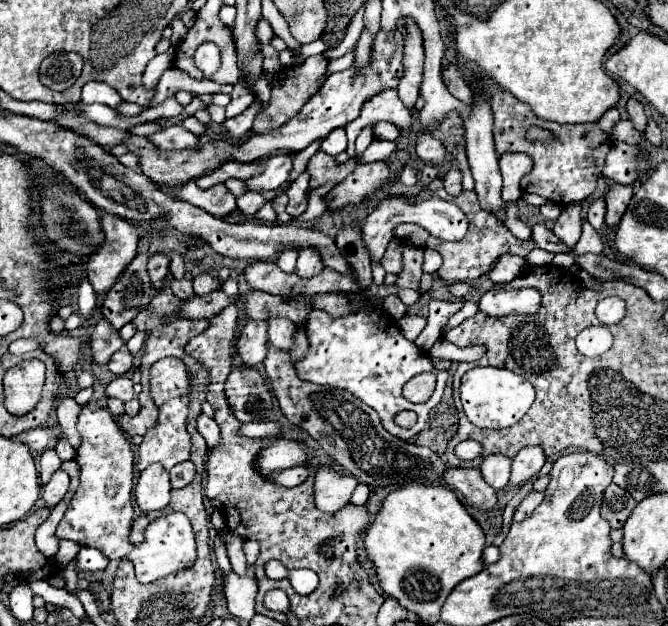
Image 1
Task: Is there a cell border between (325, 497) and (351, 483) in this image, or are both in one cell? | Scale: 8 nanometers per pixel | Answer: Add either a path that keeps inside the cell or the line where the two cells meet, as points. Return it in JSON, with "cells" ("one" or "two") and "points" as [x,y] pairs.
{"cells":"one","points":[[336,489]]}

